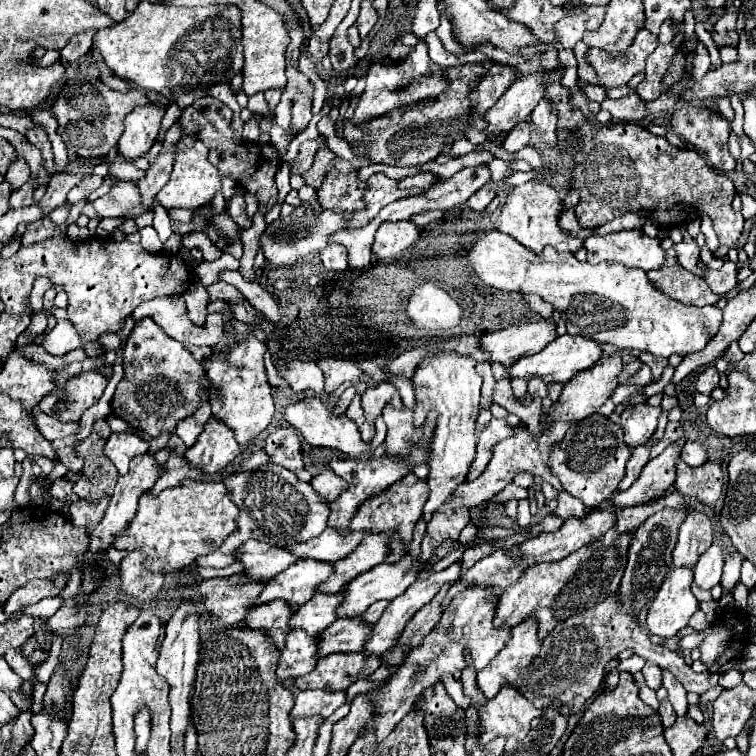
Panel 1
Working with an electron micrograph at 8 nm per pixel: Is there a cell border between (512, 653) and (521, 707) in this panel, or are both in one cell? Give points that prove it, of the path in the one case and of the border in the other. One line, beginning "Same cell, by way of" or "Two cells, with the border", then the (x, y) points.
Two cells, with the border (478, 671), (477, 684), (483, 691), (485, 698), (488, 699), (499, 692), (499, 688), (504, 684), (504, 681), (515, 683)

